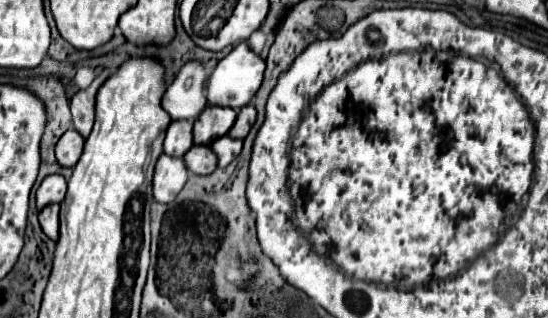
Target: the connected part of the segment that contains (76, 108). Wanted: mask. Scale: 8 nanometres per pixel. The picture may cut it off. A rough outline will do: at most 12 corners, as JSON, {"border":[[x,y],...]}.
{"border":[[111,72],[71,98],[75,130],[87,138],[95,122],[95,96]]}

